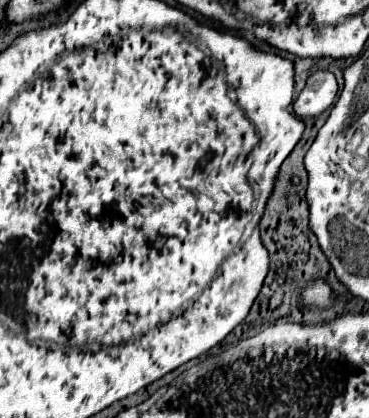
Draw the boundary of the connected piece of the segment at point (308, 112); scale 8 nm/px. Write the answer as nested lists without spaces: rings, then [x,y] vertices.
[[[317,70],[307,78],[305,88],[295,100],[295,114],[301,118],[319,116],[325,112],[337,96],[337,80],[329,70]]]

